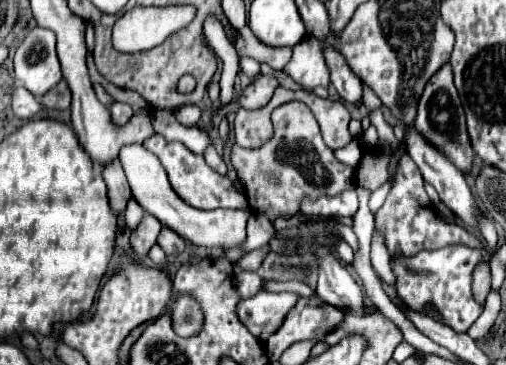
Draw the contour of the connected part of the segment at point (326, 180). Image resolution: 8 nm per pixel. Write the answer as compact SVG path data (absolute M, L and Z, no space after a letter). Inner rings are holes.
M291 101L275 109L271 119L273 137L265 145L257 149L233 145L231 149L231 163L245 185L249 205L255 213L263 213L269 219L295 215L299 211L299 201L305 195L335 195L353 187L355 169L335 159L333 151L323 143L319 123L307 105L301 101Z

